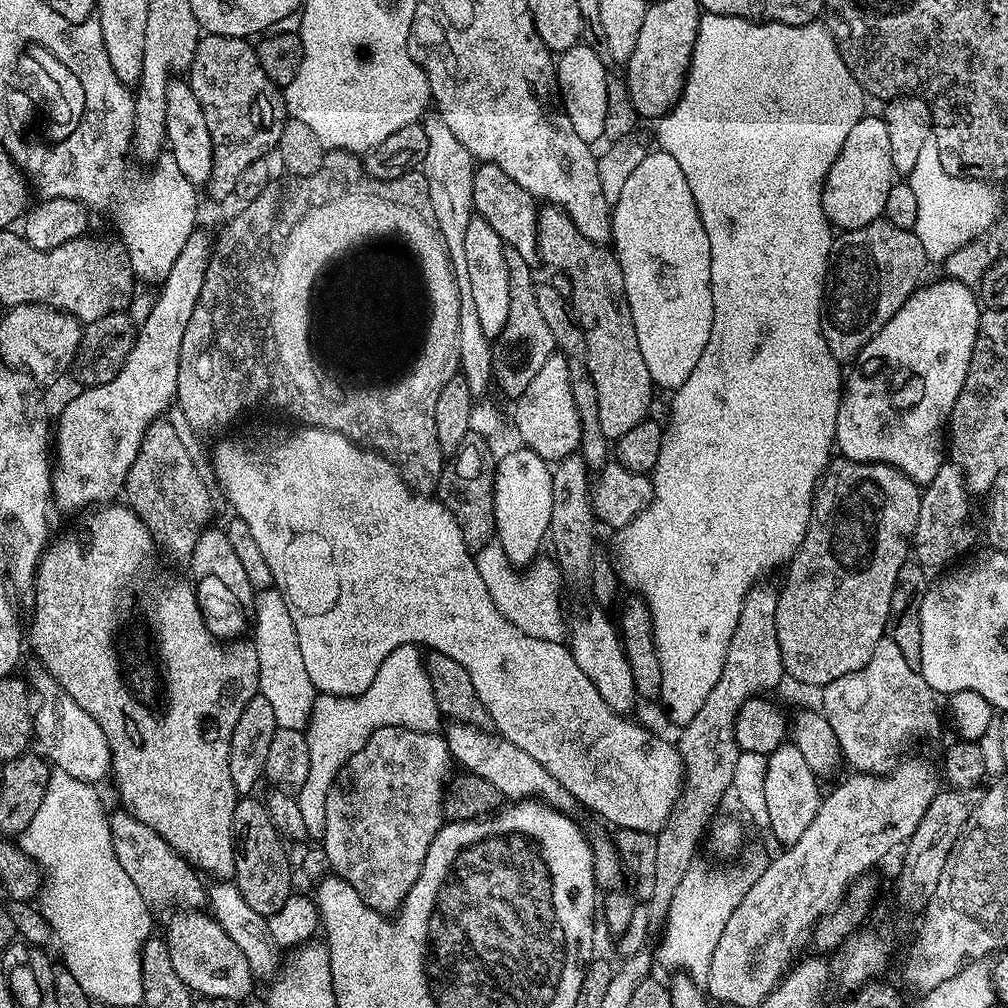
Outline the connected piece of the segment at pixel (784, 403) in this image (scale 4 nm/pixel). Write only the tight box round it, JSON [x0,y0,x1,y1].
[612,14,866,726]

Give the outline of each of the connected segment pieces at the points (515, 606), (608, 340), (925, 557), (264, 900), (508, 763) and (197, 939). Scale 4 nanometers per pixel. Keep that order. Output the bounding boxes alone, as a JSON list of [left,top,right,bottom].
[[498,554,566,641],[536,206,654,442],[912,462,972,569],[232,794,294,917],[447,722,564,809],[166,911,253,1000]]

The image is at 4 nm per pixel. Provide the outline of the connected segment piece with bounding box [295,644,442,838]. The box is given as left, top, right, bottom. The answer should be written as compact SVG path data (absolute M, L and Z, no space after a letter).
M403 644L395 648L382 662L382 666L378 666L374 682L370 682L370 686L366 686L360 696L317 695L306 729L310 774L306 774L306 782L302 782L295 793L298 810L302 810L302 819L306 821L309 837L323 837L326 830L326 798L330 794L330 786L348 759L362 750L362 746L366 746L374 730L398 726L415 732L441 731L442 713L430 686L425 657L422 652L420 656L420 652L421 649L414 644Z

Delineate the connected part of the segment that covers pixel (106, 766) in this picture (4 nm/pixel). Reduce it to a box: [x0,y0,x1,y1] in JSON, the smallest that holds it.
[26,662,112,785]

